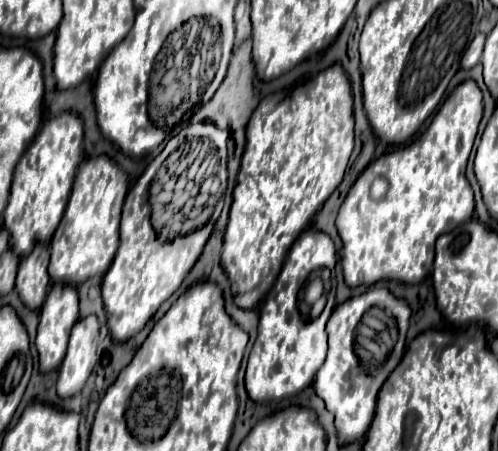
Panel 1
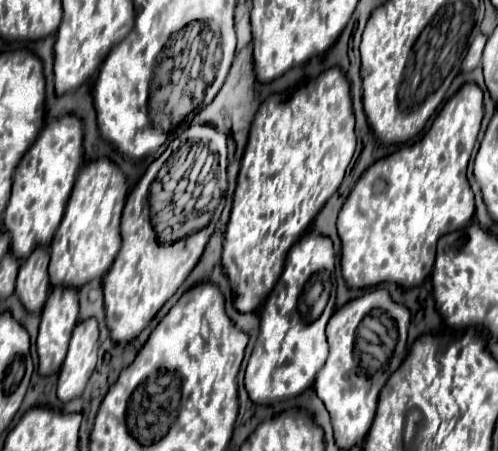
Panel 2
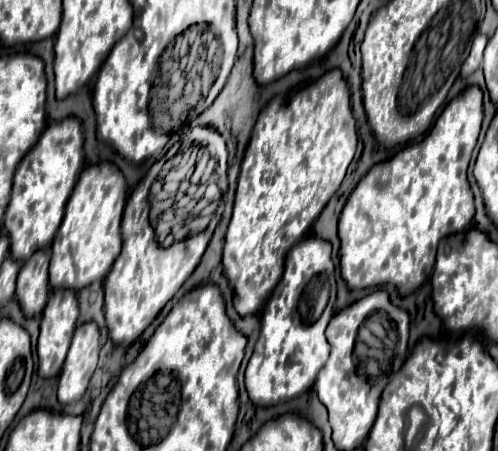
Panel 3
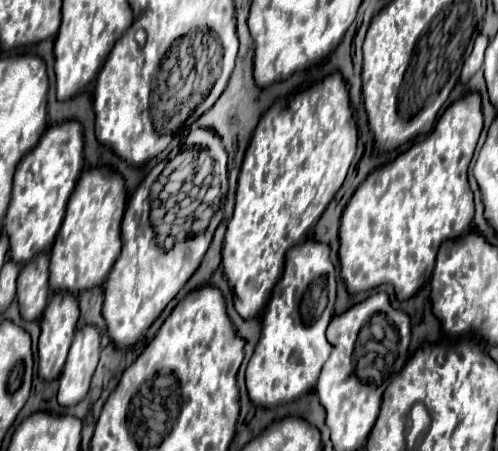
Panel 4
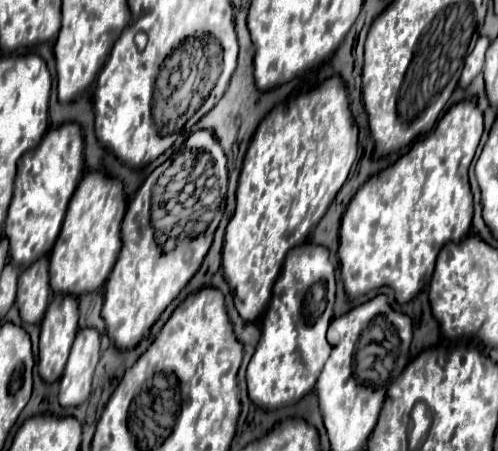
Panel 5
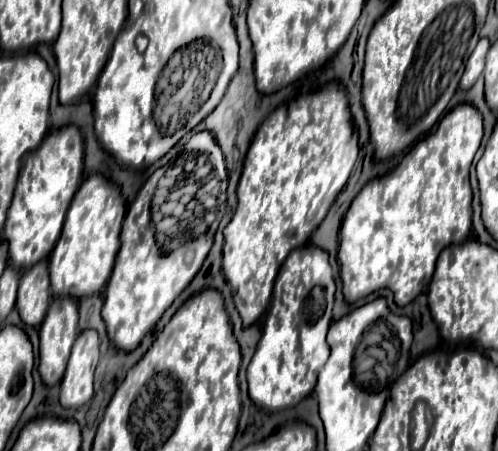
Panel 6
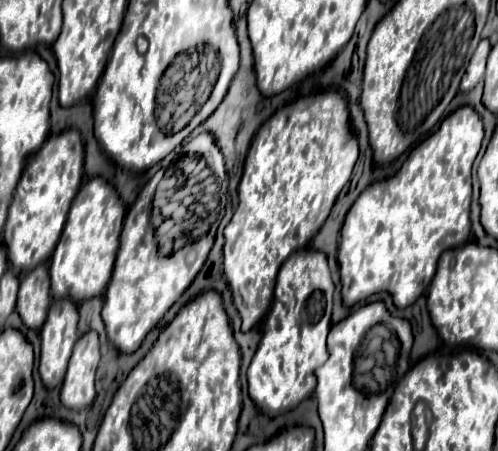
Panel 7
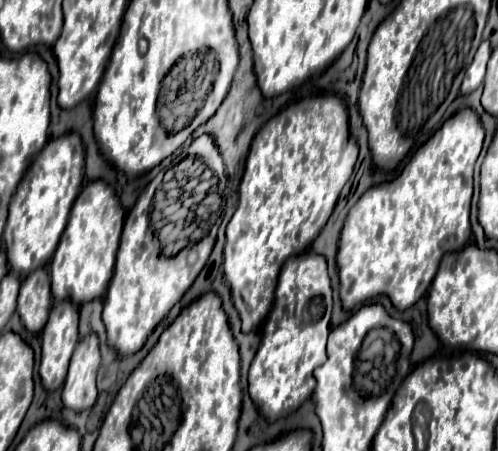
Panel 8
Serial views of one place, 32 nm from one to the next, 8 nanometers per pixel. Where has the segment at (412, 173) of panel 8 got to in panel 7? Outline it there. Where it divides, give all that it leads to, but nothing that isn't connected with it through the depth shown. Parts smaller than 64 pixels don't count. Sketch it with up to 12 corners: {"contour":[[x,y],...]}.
{"contour":[[480,114],[372,182],[338,248],[346,306],[406,308],[468,242]]}

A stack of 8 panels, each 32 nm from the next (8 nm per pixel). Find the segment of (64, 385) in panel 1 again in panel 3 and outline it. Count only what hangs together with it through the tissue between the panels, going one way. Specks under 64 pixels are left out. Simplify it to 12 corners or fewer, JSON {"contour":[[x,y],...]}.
{"contour":[[96,322],[76,328],[58,380],[58,400],[82,398],[96,370]]}

